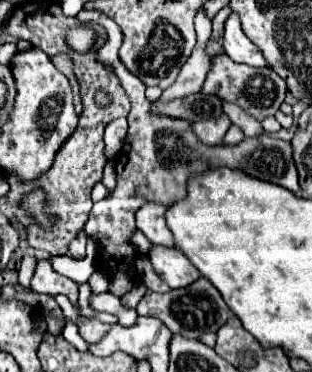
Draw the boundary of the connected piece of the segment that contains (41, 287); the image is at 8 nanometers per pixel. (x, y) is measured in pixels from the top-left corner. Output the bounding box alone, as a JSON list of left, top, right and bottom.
[31,259,77,305]

